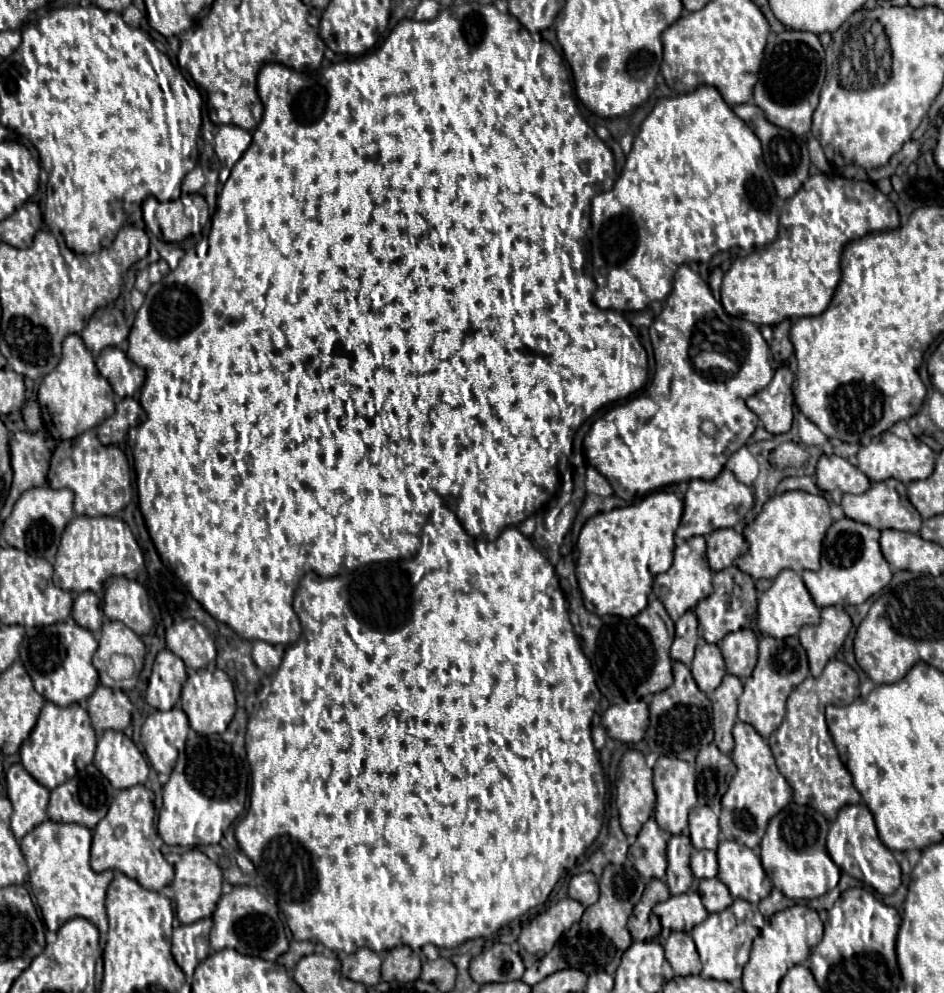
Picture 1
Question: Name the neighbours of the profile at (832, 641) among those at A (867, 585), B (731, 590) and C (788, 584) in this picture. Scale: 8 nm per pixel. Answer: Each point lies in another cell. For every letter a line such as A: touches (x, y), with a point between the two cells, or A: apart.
A: touches (832, 605)
B: apart
C: touches (811, 624)

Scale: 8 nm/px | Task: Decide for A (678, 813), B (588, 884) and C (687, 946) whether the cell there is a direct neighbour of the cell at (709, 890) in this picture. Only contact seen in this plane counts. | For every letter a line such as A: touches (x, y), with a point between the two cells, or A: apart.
A: apart
B: apart
C: apart

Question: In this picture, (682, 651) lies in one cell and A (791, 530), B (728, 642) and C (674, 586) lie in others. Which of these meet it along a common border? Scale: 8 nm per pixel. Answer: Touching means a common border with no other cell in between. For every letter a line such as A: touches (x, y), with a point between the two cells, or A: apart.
A: apart
B: apart
C: touches (683, 614)

